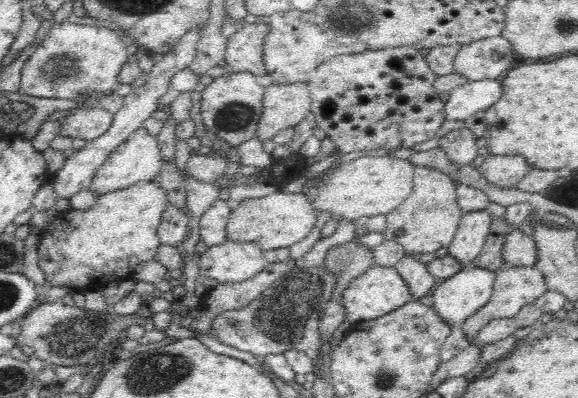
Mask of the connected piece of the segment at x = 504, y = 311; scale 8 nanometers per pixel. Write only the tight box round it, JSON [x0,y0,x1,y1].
[461,267,548,344]

